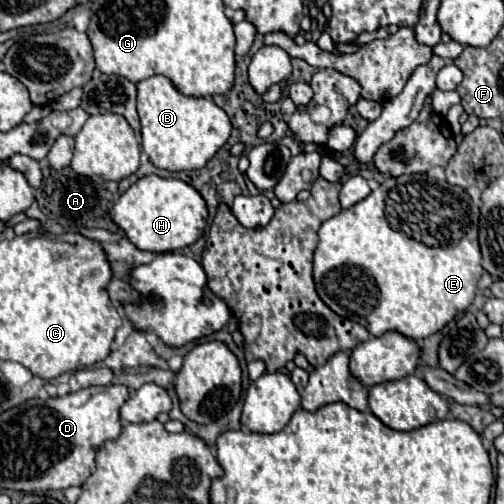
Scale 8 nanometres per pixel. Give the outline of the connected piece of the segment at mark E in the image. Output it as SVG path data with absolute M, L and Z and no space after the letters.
M401 175L401 177L385 179L379 189L371 191L365 199L361 199L359 203L355 203L349 209L343 209L339 215L327 219L321 225L321 229L319 229L319 245L317 245L315 261L313 261L313 267L315 267L313 269L313 277L315 277L315 287L317 287L319 297L337 315L363 325L375 337L383 335L385 331L399 331L399 333L419 341L419 339L425 339L425 337L429 337L429 335L433 335L437 331L441 331L457 313L465 311L473 303L475 291L477 291L477 281L479 281L479 277L483 273L479 249L481 249L479 247L479 207L465 193L465 189L461 189L457 185L451 185L447 181L439 181L439 179L429 177L429 175Z

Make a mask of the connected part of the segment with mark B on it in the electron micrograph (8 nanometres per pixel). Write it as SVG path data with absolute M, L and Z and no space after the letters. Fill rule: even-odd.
M153 75L137 83L137 111L141 117L141 147L155 167L167 171L201 169L227 143L231 135L229 115L205 97L187 97L163 77Z

